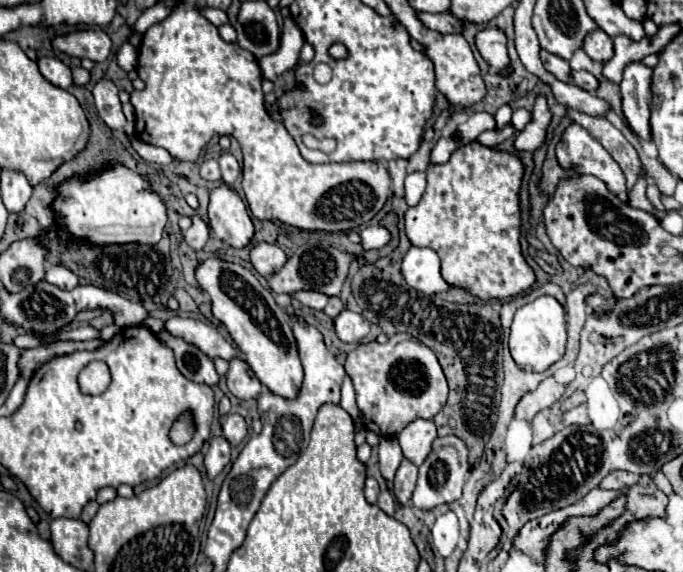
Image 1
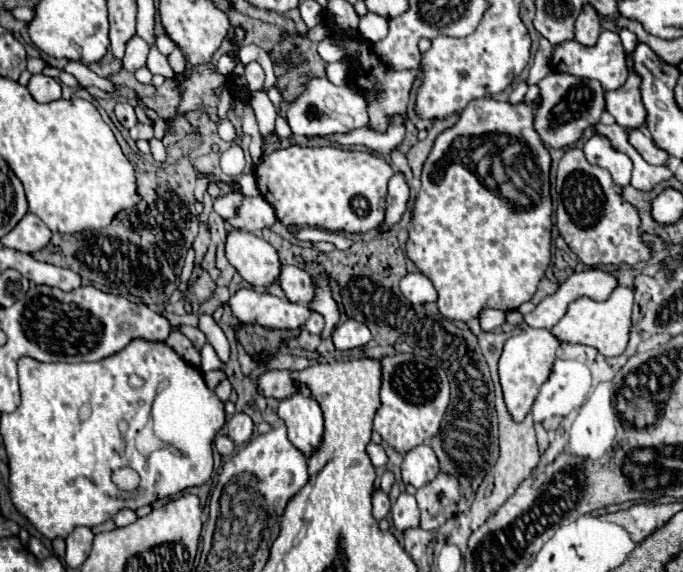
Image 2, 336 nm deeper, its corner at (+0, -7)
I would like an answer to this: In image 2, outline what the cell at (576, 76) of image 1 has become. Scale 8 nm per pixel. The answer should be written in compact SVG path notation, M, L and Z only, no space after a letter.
M632 71L626 83L616 89L608 91L608 113L616 119L618 125L626 129L640 129L646 121L646 109L640 97L640 77Z

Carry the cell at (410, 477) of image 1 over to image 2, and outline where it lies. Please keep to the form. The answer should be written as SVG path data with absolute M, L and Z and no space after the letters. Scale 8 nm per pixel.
M402 493L396 503L392 505L392 523L398 531L406 531L412 527L418 527L420 511L416 505L416 499L410 493Z

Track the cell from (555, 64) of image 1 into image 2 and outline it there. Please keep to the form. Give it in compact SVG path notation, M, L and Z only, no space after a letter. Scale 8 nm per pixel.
M552 71L538 85L542 103L536 111L534 127L548 147L570 147L588 127L600 123L600 115L604 111L604 89L598 81Z

